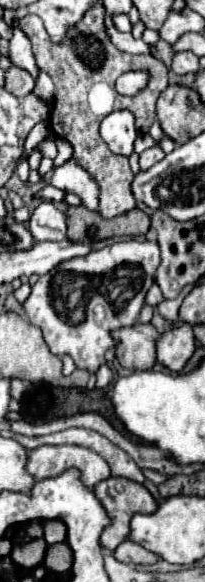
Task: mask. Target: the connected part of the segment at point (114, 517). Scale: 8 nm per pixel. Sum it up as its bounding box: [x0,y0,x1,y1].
[94,478,158,550]

